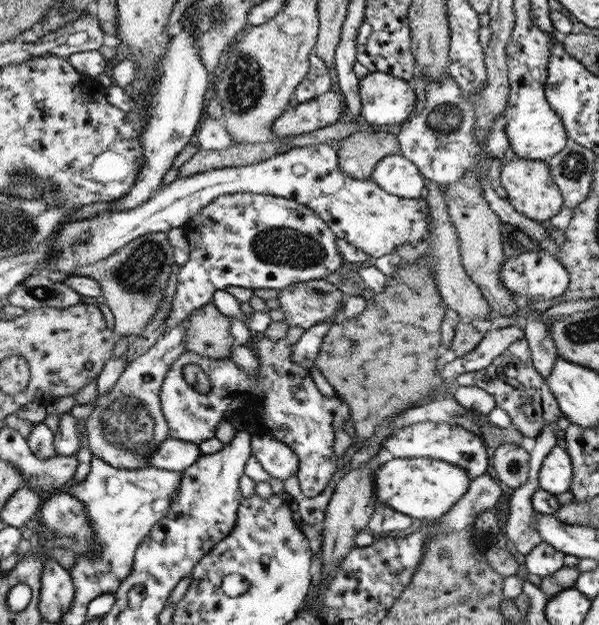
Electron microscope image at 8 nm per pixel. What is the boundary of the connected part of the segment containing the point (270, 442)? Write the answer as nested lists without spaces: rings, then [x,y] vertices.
[[[251,435],[250,446],[252,454],[271,477],[283,481],[291,475],[297,475],[299,459],[285,443],[271,435]]]

